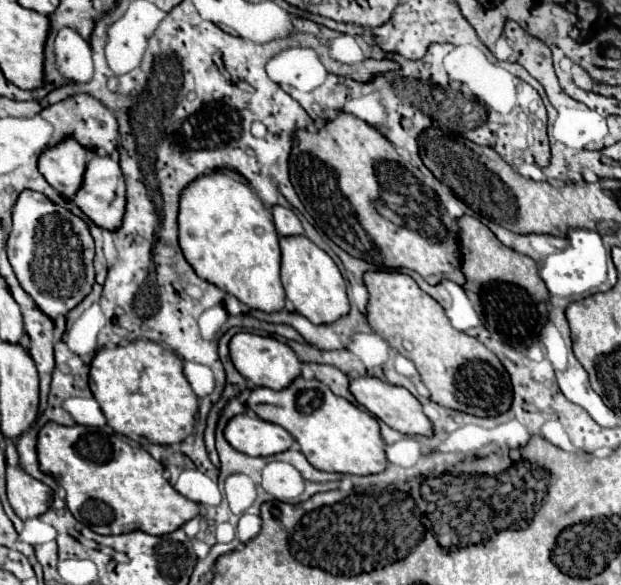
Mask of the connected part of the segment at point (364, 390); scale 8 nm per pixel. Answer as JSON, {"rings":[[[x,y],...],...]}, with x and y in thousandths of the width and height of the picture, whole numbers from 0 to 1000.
{"rings":[[[575,644],[575,648],[565,648],[562,665],[565,665],[568,679],[575,682],[575,689],[581,689],[597,709],[614,716],[626,730],[639,733],[643,740],[655,740],[655,744],[694,744],[697,740],[694,720],[681,706],[678,689],[655,665],[639,662],[639,658],[626,658],[626,655],[620,655],[620,651],[607,648],[607,644]]]}

